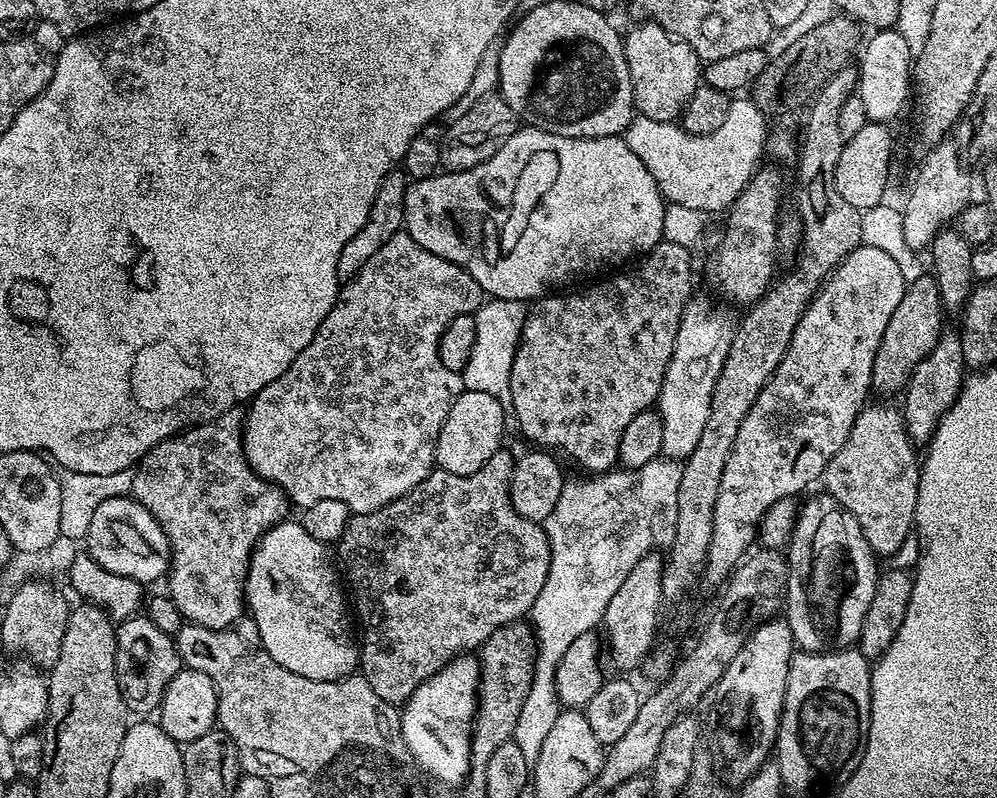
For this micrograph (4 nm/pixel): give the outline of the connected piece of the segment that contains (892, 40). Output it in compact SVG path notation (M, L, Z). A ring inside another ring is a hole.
M895 28L875 31L871 36L859 51L856 62L858 97L869 121L891 122L903 110L908 92L910 96L914 57L904 37Z

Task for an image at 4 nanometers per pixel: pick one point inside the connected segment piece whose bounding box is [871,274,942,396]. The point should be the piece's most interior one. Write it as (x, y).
(914, 329)

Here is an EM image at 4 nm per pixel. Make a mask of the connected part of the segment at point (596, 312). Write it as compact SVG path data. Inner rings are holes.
M661 240L659 244L655 244L650 251L639 261L640 264L637 268L632 268L629 272L624 272L621 276L616 276L613 280L604 280L601 284L592 284L589 288L584 288L581 292L568 292L565 296L552 296L553 294L545 294L535 301L529 307L528 317L526 322L522 326L522 334L520 335L520 345L516 347L516 357L514 358L514 366L510 370L510 398L512 403L510 405L510 412L516 415L516 424L520 427L520 432L528 440L533 440L533 445L539 446L544 450L555 450L557 453L565 452L572 460L577 460L582 467L585 468L585 473L588 474L603 474L613 471L617 467L620 455L618 454L618 446L622 442L622 430L626 430L626 426L630 426L630 422L634 422L634 418L638 418L638 414L649 411L659 401L660 391L662 390L662 382L664 381L664 375L668 369L668 359L674 354L674 342L676 341L676 331L680 325L680 319L684 313L684 308L688 305L692 292L692 252L690 248L686 246L678 246L677 243Z

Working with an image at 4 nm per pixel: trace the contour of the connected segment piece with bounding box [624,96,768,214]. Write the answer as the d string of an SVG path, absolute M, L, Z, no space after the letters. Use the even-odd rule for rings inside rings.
M738 96L731 99L730 110L727 111L725 121L711 134L692 135L677 123L657 122L638 114L628 124L624 139L630 146L630 150L634 151L634 154L637 154L642 164L646 166L647 172L658 184L660 194L667 203L715 214L715 212L730 208L741 190L752 179L759 165L758 160L762 150L764 148L765 151L768 142L766 123L768 123L767 117L749 97Z

